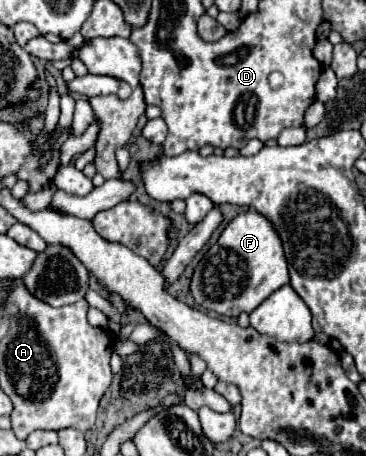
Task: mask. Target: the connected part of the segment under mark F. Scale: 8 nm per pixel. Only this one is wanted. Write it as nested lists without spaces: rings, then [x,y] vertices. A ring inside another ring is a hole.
[[[248,210],[238,214],[224,228],[218,242],[198,262],[190,292],[202,308],[236,318],[240,312],[252,312],[284,284],[288,284],[288,262],[282,240],[266,216]]]

